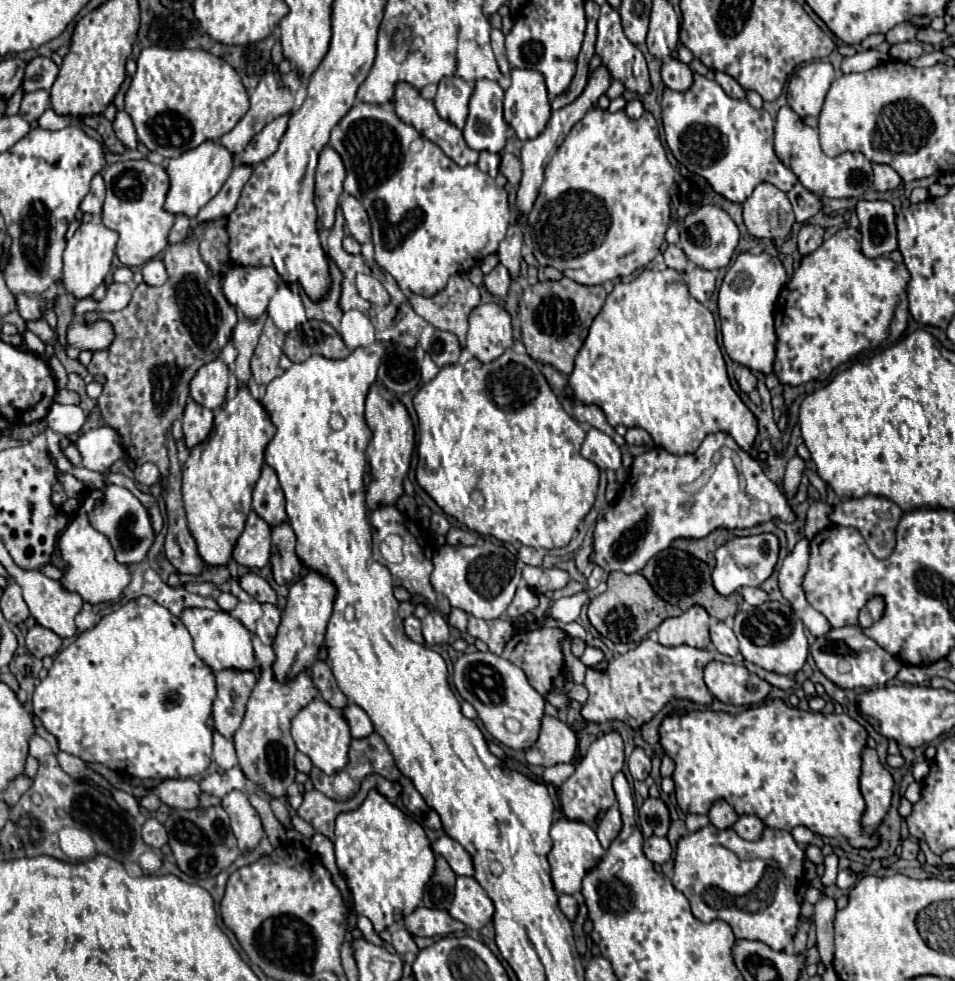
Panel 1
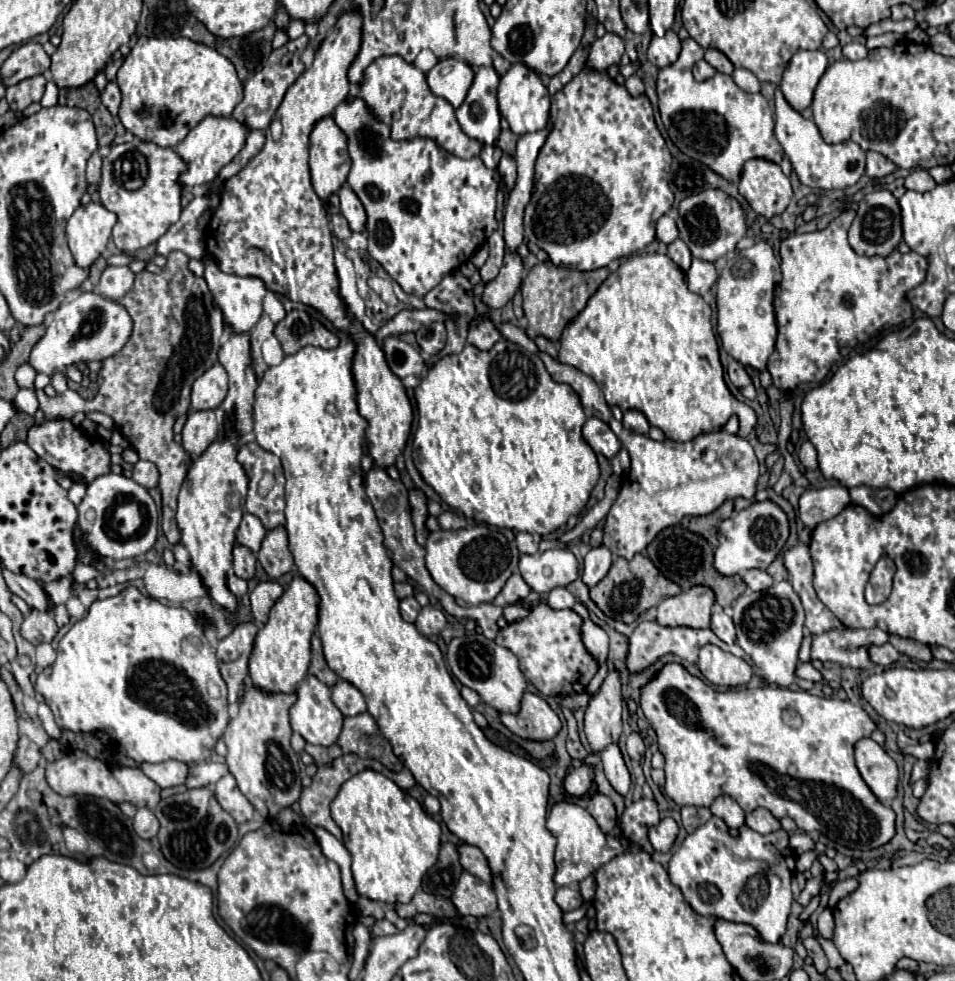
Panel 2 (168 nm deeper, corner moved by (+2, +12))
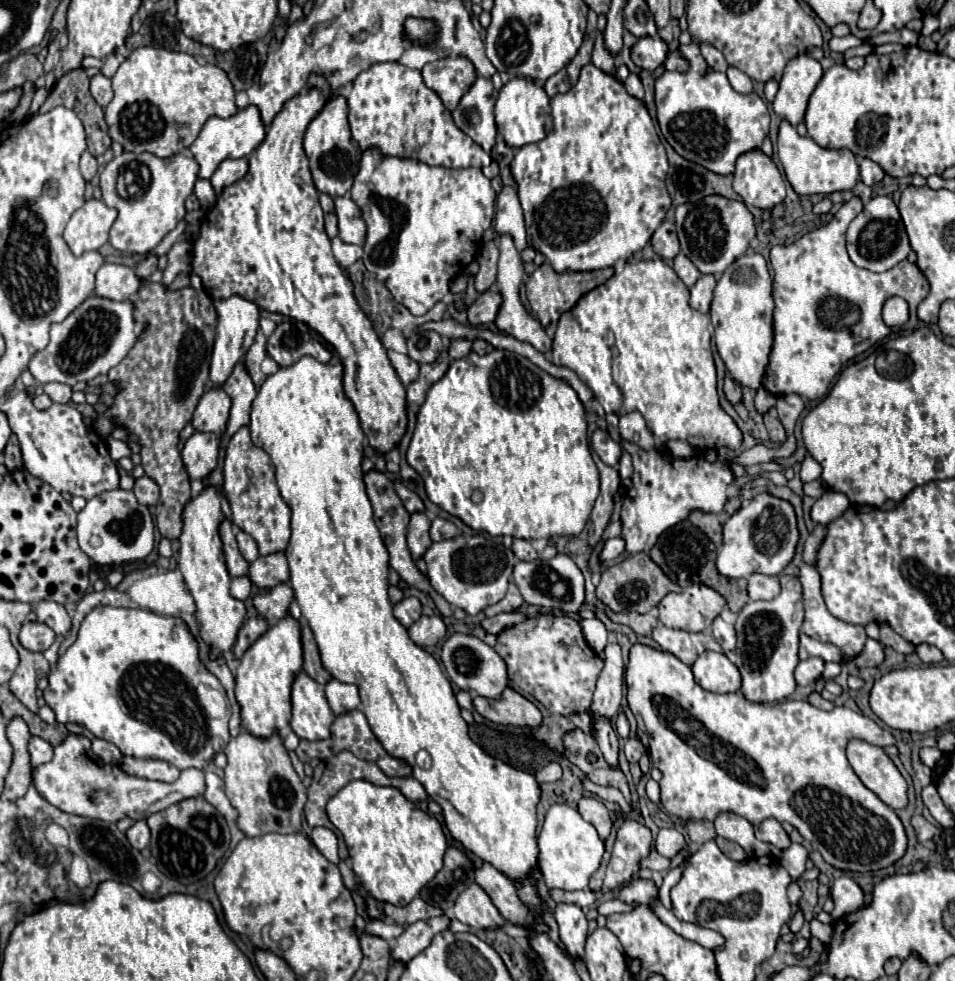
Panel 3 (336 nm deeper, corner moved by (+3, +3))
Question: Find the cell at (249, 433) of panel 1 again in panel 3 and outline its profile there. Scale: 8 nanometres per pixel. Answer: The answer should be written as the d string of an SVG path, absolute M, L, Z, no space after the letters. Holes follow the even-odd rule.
M208 487L188 503L182 515L184 529L180 535L182 545L178 551L178 569L182 571L188 591L194 597L200 637L210 647L210 659L218 659L222 653L232 651L238 629L246 617L244 601L234 599L230 595L230 575L226 569L226 559L224 559L220 535L218 535L220 519L224 519L220 499L222 499L222 493L214 487Z

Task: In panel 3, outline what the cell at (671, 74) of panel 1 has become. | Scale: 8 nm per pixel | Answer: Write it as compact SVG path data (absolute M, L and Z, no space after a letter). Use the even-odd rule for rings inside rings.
M640 37L630 51L634 65L646 71L654 71L658 65L662 65L666 61L666 55L668 55L668 45L662 39L652 39L652 37Z

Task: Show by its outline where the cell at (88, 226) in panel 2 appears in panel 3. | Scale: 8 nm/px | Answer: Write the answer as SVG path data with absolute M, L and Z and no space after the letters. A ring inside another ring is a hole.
M88 199L68 221L64 239L74 255L100 249L108 241L108 231L116 221L116 211L102 199Z

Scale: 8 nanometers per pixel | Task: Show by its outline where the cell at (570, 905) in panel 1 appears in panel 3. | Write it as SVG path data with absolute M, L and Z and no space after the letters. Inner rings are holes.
M560 903L554 911L560 927L560 941L566 953L574 959L584 959L584 941L588 933L588 921L578 905Z

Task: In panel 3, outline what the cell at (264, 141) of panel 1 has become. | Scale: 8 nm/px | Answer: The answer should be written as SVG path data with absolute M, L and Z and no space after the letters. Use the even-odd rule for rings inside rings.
M226 159L224 163L220 163L220 167L214 171L214 175L210 177L212 187L216 191L216 195L220 195L220 191L228 185L232 185L236 179L242 179L248 171L248 159Z

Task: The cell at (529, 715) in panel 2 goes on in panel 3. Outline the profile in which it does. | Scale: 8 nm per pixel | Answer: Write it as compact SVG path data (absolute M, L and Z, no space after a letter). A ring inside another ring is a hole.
M506 687L500 699L488 697L474 697L474 709L488 721L502 723L502 725L520 725L520 727L538 727L542 723L540 709L516 693L514 689Z

